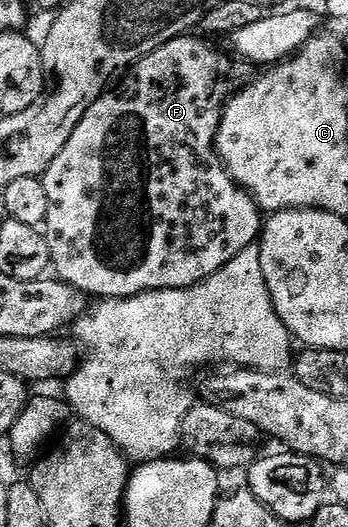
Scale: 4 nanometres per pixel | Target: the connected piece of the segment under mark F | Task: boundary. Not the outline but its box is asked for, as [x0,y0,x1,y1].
[42,33,262,299]

